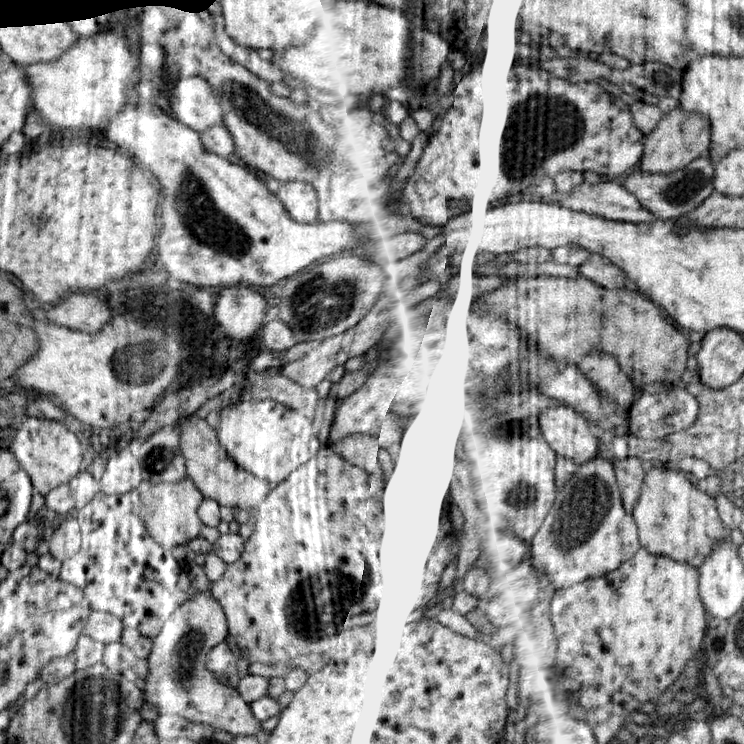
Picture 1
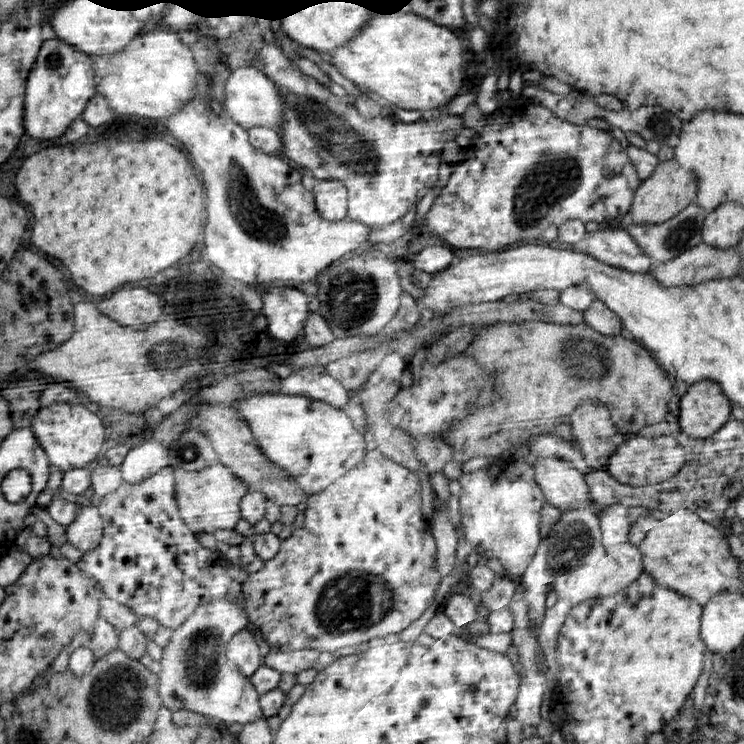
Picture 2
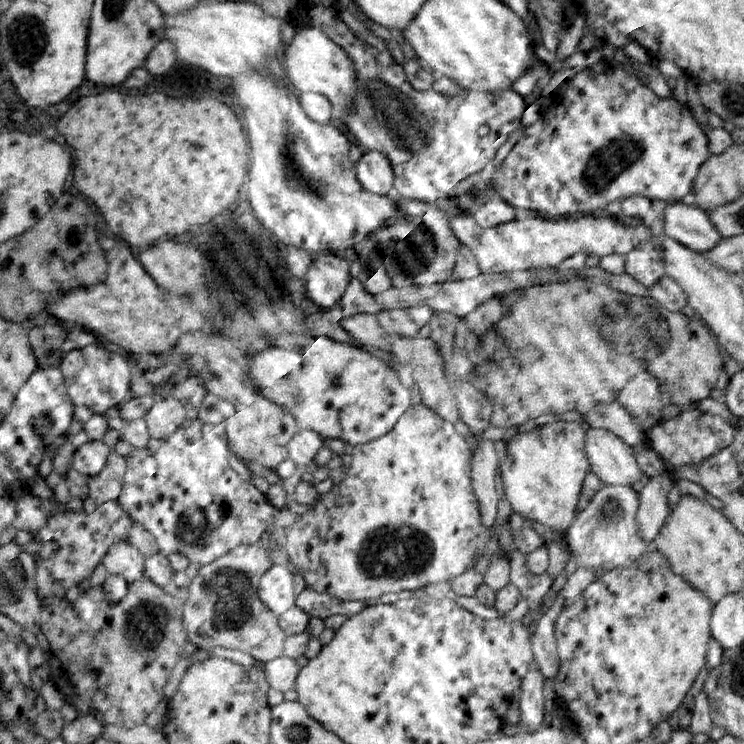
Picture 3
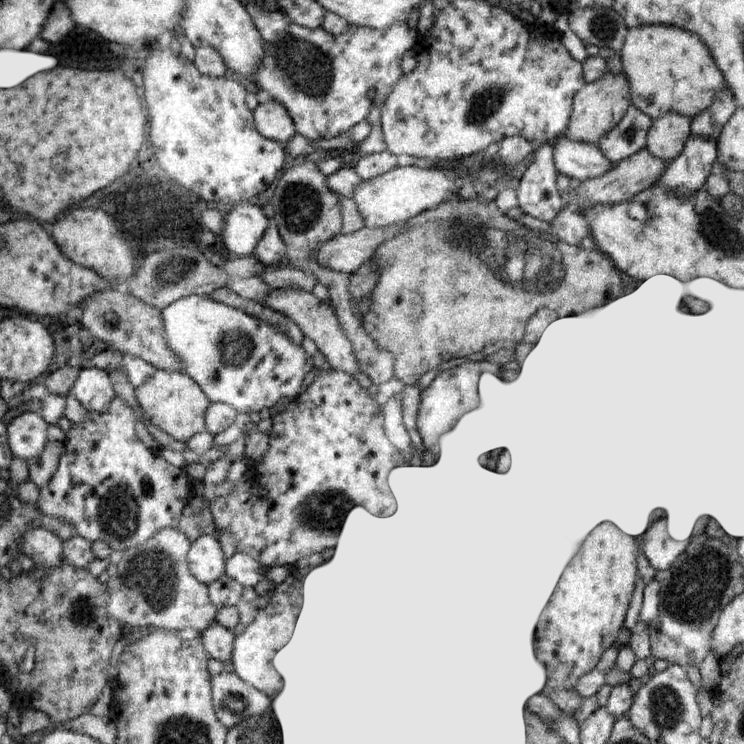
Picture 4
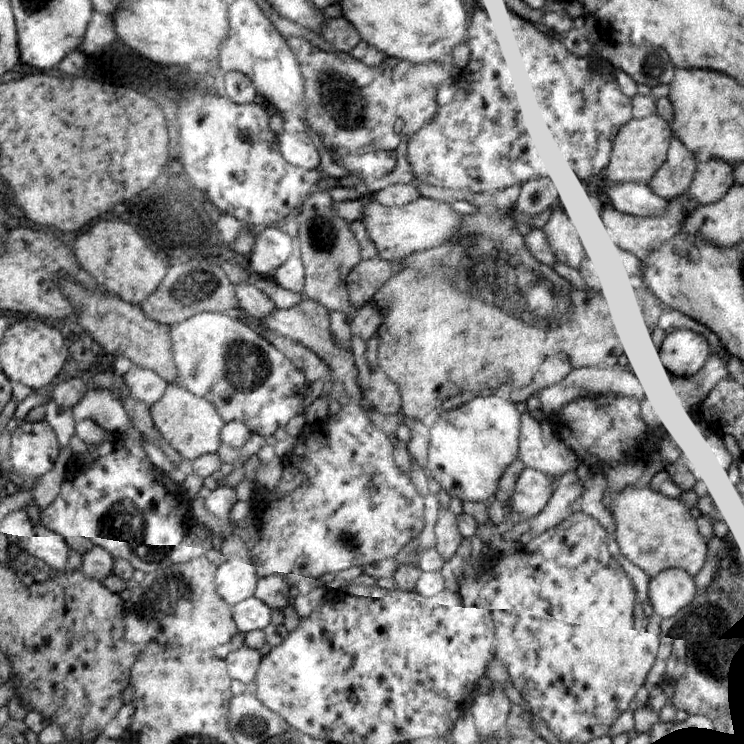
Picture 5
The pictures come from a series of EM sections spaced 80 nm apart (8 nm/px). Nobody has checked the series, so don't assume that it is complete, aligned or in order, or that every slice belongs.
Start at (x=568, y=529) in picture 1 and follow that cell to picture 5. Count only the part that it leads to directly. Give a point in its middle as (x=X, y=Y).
(x=534, y=489)

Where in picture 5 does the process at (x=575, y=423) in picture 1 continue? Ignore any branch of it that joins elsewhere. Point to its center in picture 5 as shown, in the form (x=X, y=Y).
(x=542, y=450)

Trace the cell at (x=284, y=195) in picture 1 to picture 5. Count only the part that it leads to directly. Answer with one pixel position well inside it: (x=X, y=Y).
(x=299, y=150)

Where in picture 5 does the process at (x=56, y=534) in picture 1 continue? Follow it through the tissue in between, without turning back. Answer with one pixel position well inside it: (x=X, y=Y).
(x=45, y=489)

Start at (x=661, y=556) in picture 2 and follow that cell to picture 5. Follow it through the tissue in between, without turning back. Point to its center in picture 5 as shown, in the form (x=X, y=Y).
(x=656, y=533)

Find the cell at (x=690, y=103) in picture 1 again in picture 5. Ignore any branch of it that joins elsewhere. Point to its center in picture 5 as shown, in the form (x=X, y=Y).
(x=714, y=118)

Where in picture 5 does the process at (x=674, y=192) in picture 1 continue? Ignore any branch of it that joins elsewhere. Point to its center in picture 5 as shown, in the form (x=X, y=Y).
(x=673, y=179)

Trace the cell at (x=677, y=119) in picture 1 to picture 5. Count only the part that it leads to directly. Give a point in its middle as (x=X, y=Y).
(x=642, y=146)

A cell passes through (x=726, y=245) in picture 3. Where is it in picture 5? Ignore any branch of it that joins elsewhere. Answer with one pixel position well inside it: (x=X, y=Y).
(x=638, y=235)

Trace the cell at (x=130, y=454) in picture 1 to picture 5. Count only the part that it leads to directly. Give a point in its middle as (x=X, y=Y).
(x=103, y=407)

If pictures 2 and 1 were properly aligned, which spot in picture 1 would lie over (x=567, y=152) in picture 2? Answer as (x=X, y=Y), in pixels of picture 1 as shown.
(x=565, y=108)

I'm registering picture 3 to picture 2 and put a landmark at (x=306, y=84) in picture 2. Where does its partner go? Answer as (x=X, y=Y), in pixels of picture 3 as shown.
(x=360, y=51)

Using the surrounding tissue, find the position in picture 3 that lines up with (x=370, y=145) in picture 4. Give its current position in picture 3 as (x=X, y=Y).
(x=491, y=193)

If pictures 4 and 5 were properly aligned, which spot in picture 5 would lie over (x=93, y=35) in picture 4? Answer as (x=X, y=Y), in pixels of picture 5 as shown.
(x=121, y=51)

